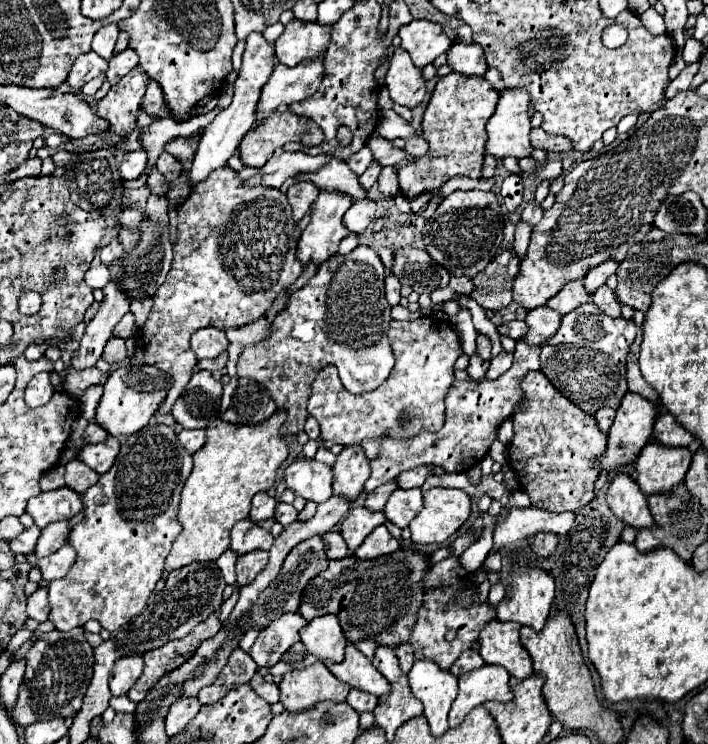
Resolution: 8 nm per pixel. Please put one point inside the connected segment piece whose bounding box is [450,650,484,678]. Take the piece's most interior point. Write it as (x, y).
(469, 660)

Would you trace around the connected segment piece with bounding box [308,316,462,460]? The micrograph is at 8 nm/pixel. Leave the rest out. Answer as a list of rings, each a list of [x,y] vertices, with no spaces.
[[[422,316],[418,320],[410,320],[410,322],[392,320],[388,326],[388,340],[390,340],[390,346],[396,356],[396,366],[394,366],[390,378],[380,388],[366,392],[366,394],[358,394],[358,396],[350,394],[342,386],[342,382],[338,378],[338,370],[334,366],[326,366],[318,372],[318,376],[312,384],[310,400],[308,400],[308,412],[318,420],[320,430],[322,430],[322,434],[320,434],[322,440],[330,440],[330,442],[342,444],[342,446],[360,444],[370,460],[380,456],[382,436],[400,440],[400,438],[416,436],[418,432],[424,432],[424,430],[436,432],[442,428],[442,424],[444,424],[444,396],[454,382],[454,364],[456,364],[458,356],[462,354],[460,336],[448,320],[440,320],[440,326],[438,326],[436,318],[426,318],[426,316]]]

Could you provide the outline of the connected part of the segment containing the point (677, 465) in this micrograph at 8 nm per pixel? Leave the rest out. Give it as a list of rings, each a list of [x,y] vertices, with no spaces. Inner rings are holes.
[[[658,442],[646,444],[636,460],[636,482],[646,496],[670,492],[684,480],[690,462],[692,454],[688,448],[674,448]]]

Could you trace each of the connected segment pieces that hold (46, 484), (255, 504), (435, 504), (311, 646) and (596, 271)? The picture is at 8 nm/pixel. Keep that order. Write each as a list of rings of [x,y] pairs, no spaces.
[[[54,468],[50,472],[46,472],[40,480],[42,490],[56,490],[64,486],[64,468]]]
[[[258,492],[254,498],[252,498],[252,508],[250,508],[250,520],[252,522],[262,522],[262,520],[268,520],[274,516],[274,506],[276,506],[276,500],[266,494],[266,492]]]
[[[430,488],[424,492],[424,508],[410,522],[414,544],[444,544],[470,518],[472,500],[464,490]]]
[[[324,614],[324,616],[314,618],[308,626],[302,628],[300,638],[306,650],[310,654],[316,654],[320,660],[332,658],[340,662],[344,658],[346,636],[334,614]]]
[[[606,260],[606,262],[598,264],[596,268],[592,268],[592,270],[586,274],[586,278],[584,278],[586,290],[596,292],[596,288],[600,288],[600,286],[606,282],[606,278],[616,272],[616,268],[618,268],[618,262],[616,262],[616,260]]]

